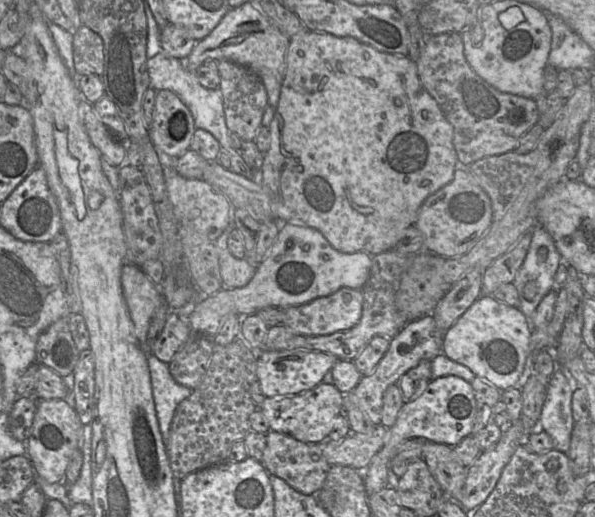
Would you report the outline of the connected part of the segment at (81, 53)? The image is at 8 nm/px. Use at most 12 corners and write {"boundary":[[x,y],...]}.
{"boundary":[[82,25],[73,33],[78,75],[101,75],[102,38]]}

